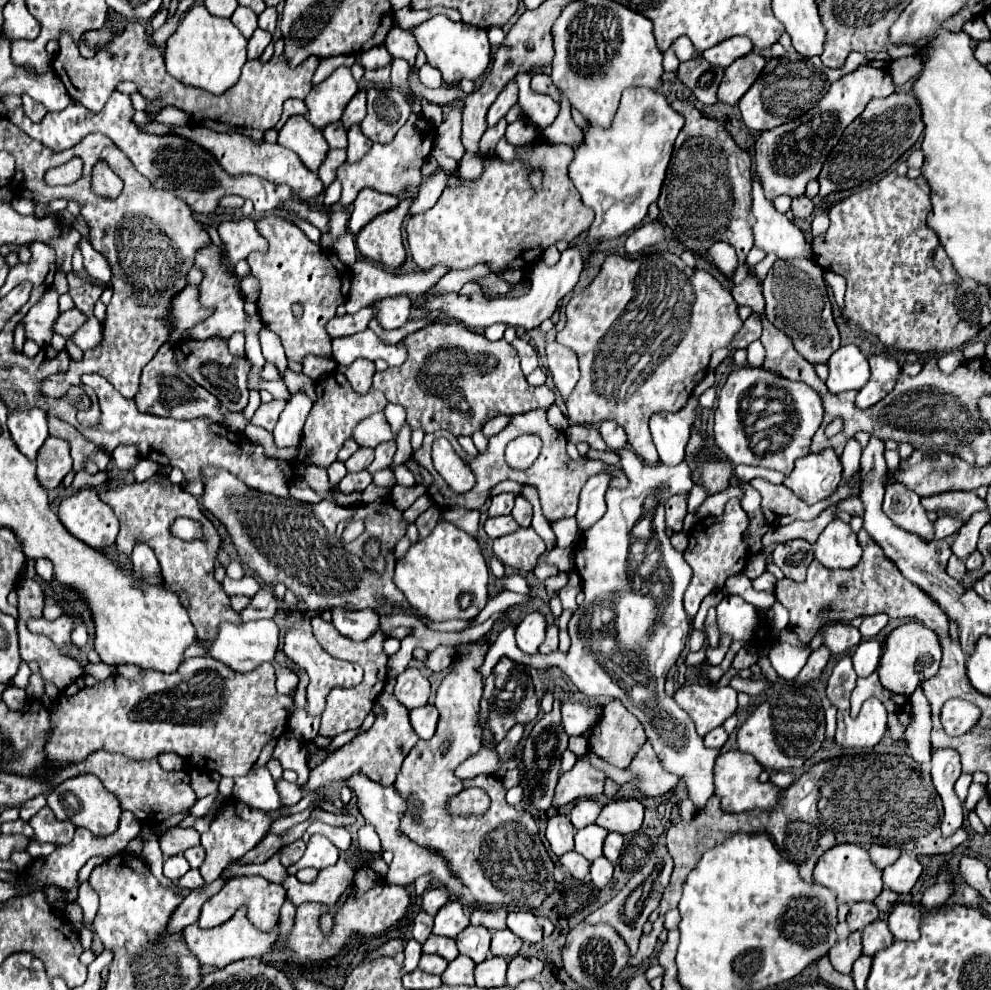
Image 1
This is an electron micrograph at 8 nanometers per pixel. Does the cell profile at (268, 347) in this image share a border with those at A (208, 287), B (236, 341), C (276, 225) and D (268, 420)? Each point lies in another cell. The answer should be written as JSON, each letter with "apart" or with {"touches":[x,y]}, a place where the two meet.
{"A":{"touches":[260,345]},"B":"apart","C":{"touches":[279,339]},"D":"apart"}

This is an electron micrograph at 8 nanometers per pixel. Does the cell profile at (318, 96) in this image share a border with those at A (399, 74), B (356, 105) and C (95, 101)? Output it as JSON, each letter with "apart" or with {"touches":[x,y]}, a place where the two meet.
{"A":"apart","B":{"touches":[347,104]},"C":{"touches":[307,93]}}

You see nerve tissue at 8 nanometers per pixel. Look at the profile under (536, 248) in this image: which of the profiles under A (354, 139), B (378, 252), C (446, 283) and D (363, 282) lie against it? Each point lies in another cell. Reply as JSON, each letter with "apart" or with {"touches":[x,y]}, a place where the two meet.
{"A":"apart","B":{"touches":[404,238]},"C":{"touches":[473,266]},"D":{"touches":[434,267]}}

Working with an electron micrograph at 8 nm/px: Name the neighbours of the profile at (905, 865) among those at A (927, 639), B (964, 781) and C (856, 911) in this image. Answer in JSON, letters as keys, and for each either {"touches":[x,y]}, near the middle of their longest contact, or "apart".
{"A":"apart","B":"apart","C":"apart"}

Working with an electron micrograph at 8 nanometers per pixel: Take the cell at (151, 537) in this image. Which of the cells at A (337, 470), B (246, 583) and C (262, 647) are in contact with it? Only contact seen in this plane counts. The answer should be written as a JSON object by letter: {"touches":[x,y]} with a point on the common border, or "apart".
{"A":"apart","B":{"touches":[225,591]},"C":{"touches":[218,629]}}

